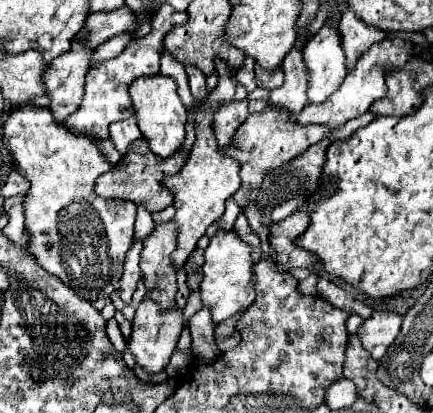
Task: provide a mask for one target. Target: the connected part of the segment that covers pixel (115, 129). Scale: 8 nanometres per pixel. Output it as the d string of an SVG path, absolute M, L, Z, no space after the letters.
M129 118L129 120L121 120L121 122L113 122L111 126L111 140L115 144L115 148L125 154L129 150L129 146L141 138L141 130L135 122L135 118Z

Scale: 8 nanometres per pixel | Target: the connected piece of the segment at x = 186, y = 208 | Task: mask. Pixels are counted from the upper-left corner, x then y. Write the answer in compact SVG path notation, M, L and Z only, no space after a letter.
M221 58L215 60L215 68L219 74L219 82L217 86L209 92L207 100L201 104L199 114L197 114L197 122L195 122L195 130L197 130L197 140L189 152L189 160L185 162L185 166L181 168L179 174L165 178L165 186L173 190L175 194L175 202L173 206L177 208L173 222L177 222L179 226L179 236L177 236L177 250L173 252L173 264L175 266L183 266L187 256L195 250L197 240L205 234L207 226L213 224L215 220L219 220L225 212L225 202L229 196L233 196L239 186L241 186L241 178L239 178L239 170L241 164L237 160L233 160L231 156L225 156L219 146L217 146L217 138L213 132L213 116L217 114L221 102L233 102L235 100L235 90L237 90L237 80L235 74L237 70L231 70Z

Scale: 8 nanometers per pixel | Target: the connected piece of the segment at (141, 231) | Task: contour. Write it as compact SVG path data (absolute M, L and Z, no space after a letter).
M137 210L137 222L135 222L135 236L139 240L145 240L145 236L149 236L149 232L153 232L153 218L147 210Z

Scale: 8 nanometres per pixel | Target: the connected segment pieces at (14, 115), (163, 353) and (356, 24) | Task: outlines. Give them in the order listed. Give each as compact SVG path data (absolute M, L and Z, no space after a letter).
M21 104L17 106L15 110L11 110L5 126L3 126L3 144L7 146L7 150L11 152L13 160L15 160L15 170L25 176L31 184L27 196L25 196L25 226L27 226L27 232L31 234L31 240L27 244L27 248L31 250L31 254L37 258L37 264L41 268L45 268L49 274L55 274L61 282L65 282L67 286L73 286L73 290L77 290L77 294L81 294L81 298L93 302L95 298L101 298L101 296L109 296L117 286L119 286L119 280L121 280L121 274L123 274L123 262L125 262L125 254L133 242L133 222L135 222L135 210L137 206L133 202L125 202L125 200L105 200L105 198L99 198L95 194L95 180L103 174L103 172L109 172L113 170L113 164L101 154L101 150L97 148L97 144L91 144L87 138L83 136L75 136L71 134L65 126L61 126L59 122L55 122L53 114L49 112L49 108L41 108L41 106L35 106L35 104Z
M145 294L143 302L137 306L135 318L133 318L133 330L129 338L129 348L137 358L137 364L143 366L147 372L161 372L173 350L177 348L179 334L183 330L183 310L179 306L171 306L169 310L161 310L161 306L151 300L149 294Z
M347 6L341 12L339 20L339 32L341 32L341 46L347 56L347 66L353 68L355 62L361 58L363 52L367 52L373 44L387 38L387 32L365 24L351 6Z

